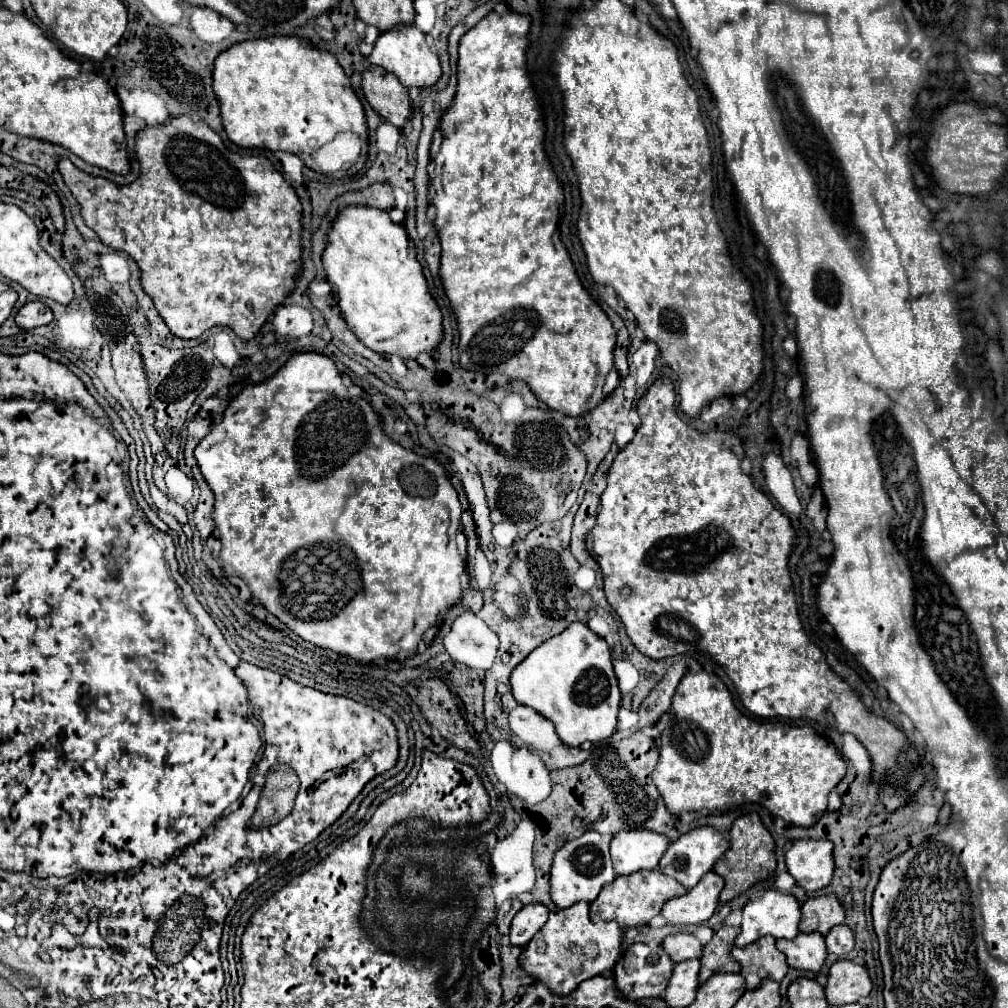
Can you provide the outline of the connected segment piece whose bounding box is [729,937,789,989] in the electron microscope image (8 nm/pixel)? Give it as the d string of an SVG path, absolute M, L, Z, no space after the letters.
M761 937L749 947L733 947L729 955L741 965L741 975L747 983L747 989L755 989L761 979L781 981L787 973L785 955L775 947L773 937Z

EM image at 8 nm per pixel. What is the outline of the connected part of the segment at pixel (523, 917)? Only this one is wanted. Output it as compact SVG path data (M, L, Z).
M525 905L511 921L509 939L513 945L523 947L547 921L549 909L545 905Z

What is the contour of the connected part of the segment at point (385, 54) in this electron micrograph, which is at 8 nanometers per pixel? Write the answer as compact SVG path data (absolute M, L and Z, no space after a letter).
M399 25L395 29L383 31L369 55L371 65L381 65L385 71L397 75L397 79L405 87L431 87L441 77L441 65L433 49L427 45L425 33L421 33L415 25Z

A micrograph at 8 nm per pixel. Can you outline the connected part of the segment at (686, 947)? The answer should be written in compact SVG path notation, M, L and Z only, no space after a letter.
M675 933L667 935L661 943L663 951L673 959L673 963L687 961L687 959L699 959L701 957L701 943L691 933Z

